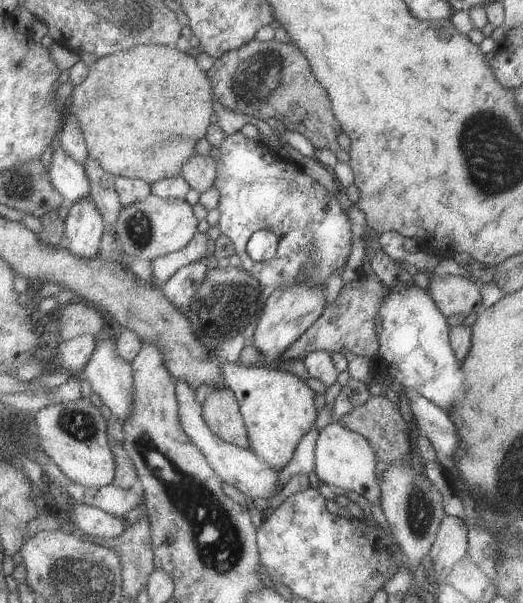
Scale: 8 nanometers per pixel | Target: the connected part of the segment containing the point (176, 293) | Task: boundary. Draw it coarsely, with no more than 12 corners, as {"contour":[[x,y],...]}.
{"contour":[[208,260],[191,261],[161,287],[182,312],[205,279]]}

